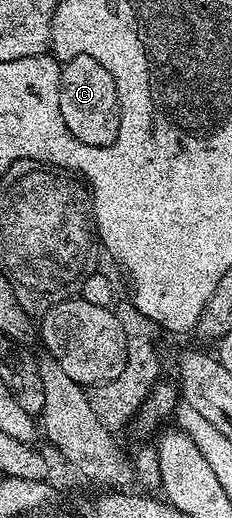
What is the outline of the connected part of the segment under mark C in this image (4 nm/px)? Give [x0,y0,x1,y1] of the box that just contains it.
[58,55,120,147]

